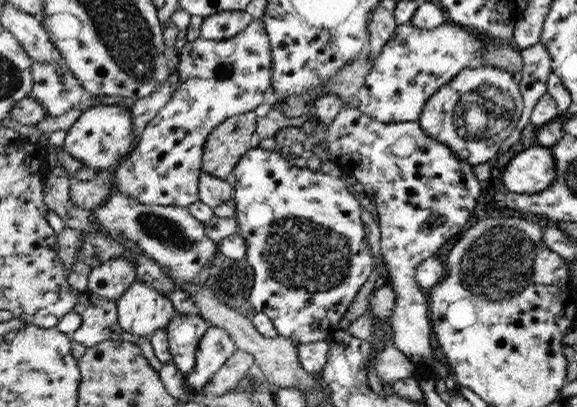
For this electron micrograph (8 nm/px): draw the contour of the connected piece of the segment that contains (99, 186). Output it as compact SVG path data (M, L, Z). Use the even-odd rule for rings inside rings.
M104 170L97 178L90 181L82 181L77 177L72 177L72 199L75 204L88 208L97 209L107 198L111 196L115 171Z

